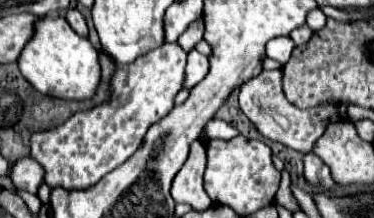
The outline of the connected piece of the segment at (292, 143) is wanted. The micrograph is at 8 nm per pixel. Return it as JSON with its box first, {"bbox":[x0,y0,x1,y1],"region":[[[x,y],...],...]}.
{"bbox":[239,69,351,153],"region":[[[281,69],[263,70],[259,77],[249,79],[239,93],[239,105],[241,111],[251,119],[251,123],[257,127],[257,131],[277,141],[289,149],[295,149],[299,153],[309,153],[319,135],[327,129],[331,121],[351,121],[347,117],[347,105],[325,105],[325,107],[313,107],[313,109],[299,109],[291,105],[283,93],[283,72]]]}

